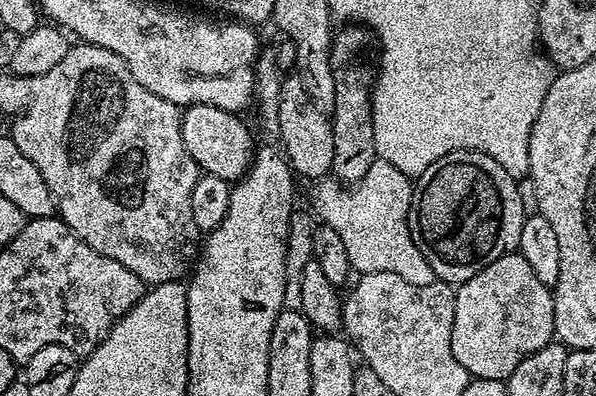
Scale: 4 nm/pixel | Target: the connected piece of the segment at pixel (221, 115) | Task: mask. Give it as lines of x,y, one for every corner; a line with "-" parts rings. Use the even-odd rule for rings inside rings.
195,103
182,112
182,117
181,137
189,157
199,166
200,172
228,181
238,181
247,174
251,160
255,158
257,143
251,140
250,129
239,120
242,118
236,112

